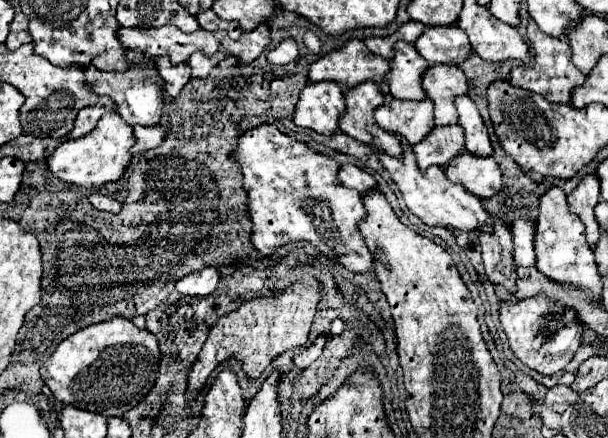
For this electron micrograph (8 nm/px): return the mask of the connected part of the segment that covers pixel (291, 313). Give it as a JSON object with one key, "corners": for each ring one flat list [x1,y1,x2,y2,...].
{"corners":[[303,276,301,282,295,282,293,288,287,288,283,294,273,294,265,298,253,298,241,304,235,312,225,314,209,332,203,350,199,352,197,362,189,372,189,386,187,386,187,402,193,402,197,394,205,388,213,370,229,358,237,358,243,364,245,374,249,380,257,380,263,370,273,362,279,354,287,350,303,348,311,322,315,316,315,308,321,300,321,286,313,276]]}

